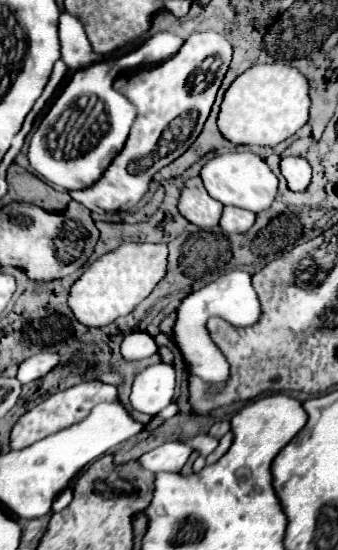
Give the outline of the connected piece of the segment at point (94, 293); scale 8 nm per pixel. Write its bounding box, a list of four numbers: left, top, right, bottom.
[68,244,166,328]

